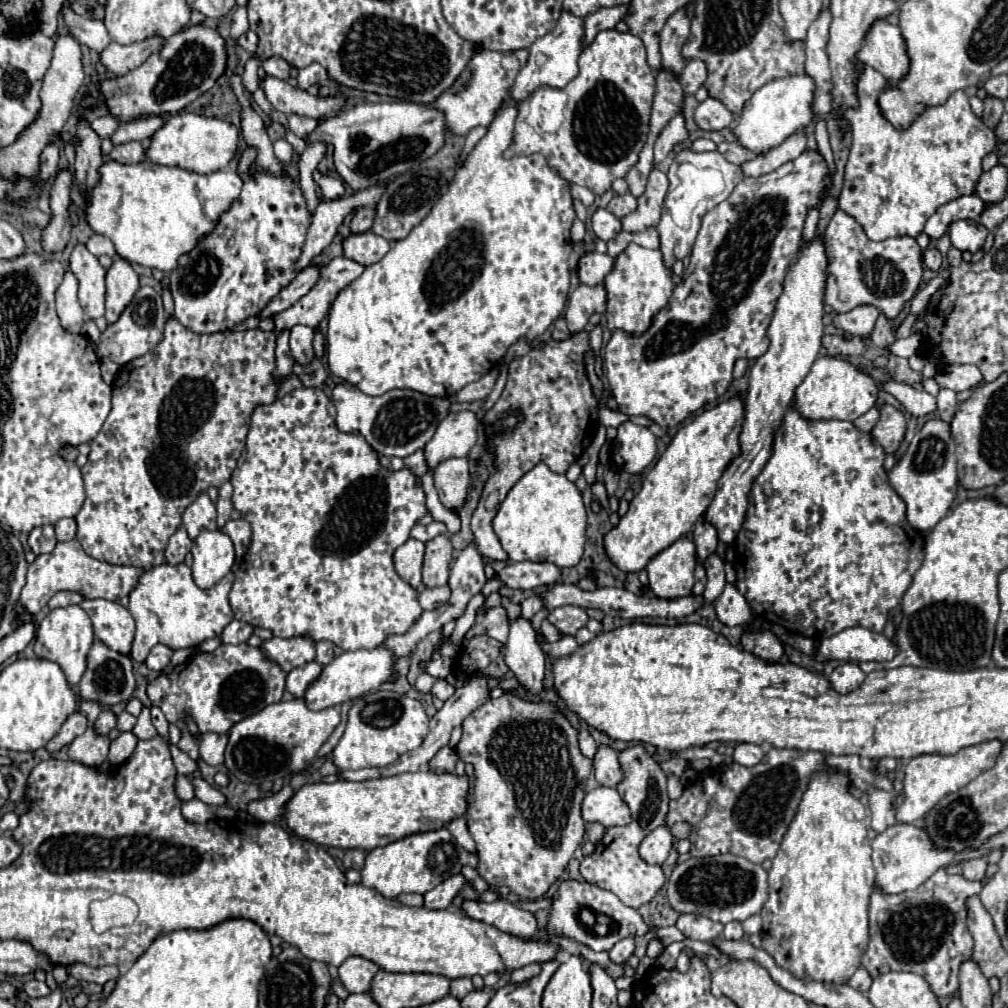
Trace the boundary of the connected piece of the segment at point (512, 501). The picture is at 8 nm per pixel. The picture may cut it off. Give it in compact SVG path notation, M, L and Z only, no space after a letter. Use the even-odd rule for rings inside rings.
M545 463L535 465L511 487L493 519L493 531L513 563L549 561L561 569L575 567L581 561L586 527L587 513L579 489L565 475L553 473Z

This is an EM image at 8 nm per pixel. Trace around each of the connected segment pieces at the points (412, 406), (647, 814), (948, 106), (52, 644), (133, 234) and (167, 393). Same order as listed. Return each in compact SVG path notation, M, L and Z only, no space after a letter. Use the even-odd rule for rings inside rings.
M339 383L333 389L333 403L337 407L337 429L345 433L359 433L367 443L387 457L407 457L417 449L423 449L435 435L437 425L449 413L447 397L429 397L411 389L391 389L379 397L365 395L351 383Z
M635 743L623 751L619 751L619 765L623 771L623 779L617 785L619 795L629 805L633 821L623 827L609 827L605 837L597 843L593 855L585 857L581 863L581 875L585 881L591 881L611 893L615 893L627 907L639 909L643 903L649 903L661 885L665 883L663 869L659 865L647 865L639 857L639 843L655 829L665 825L667 815L667 775L661 765L655 761L653 753L649 753L641 743Z
M855 65L855 71L857 71L859 107L843 111L843 115L851 123L853 143L851 143L851 153L845 167L845 185L839 195L839 209L855 217L857 223L865 229L867 237L873 241L883 241L887 237L901 237L901 235L917 237L923 231L925 221L941 205L963 195L971 195L975 191L977 179L981 175L981 161L987 153L997 149L997 137L971 111L969 97L965 91L955 91L943 105L927 107L909 129L897 131L881 115L877 107L879 93L891 83L869 65Z
M69 605L63 609L49 611L49 615L41 621L41 625L37 629L33 649L35 649L37 657L55 661L63 669L71 689L77 691L79 679L83 677L85 667L87 667L87 653L89 653L91 645L93 645L93 625L91 625L89 615L79 605Z
M109 159L99 167L99 175L101 175L99 183L87 191L87 201L85 201L85 217L89 227L99 235L109 237L119 257L167 273L177 267L177 259L181 253L191 251L203 235L215 229L219 215L227 211L229 205L239 197L243 185L243 179L229 169L215 171L209 175L199 175L179 167L155 165L151 161L123 165Z
M167 317L163 339L151 353L145 353L143 357L137 357L135 361L129 361L121 367L113 381L113 407L109 417L103 423L103 429L97 433L97 437L91 439L89 447L89 461L81 469L83 481L85 481L85 503L79 515L75 517L77 521L77 541L81 543L83 551L99 561L107 561L113 565L135 565L143 567L145 571L165 563L165 547L169 537L181 527L181 515L195 501L199 493L205 493L209 487L221 487L223 483L229 481L237 459L243 453L245 437L247 437L247 421L251 421L251 413L257 405L273 403L277 399L277 391L281 387L281 381L275 379L275 333L273 331L261 331L261 329L245 329L245 331L223 331L223 333L213 333L213 335L197 335L189 329L185 329L177 319Z

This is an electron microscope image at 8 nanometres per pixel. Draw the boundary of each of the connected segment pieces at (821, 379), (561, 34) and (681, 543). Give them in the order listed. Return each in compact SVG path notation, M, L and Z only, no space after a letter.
M819 357L805 381L795 389L795 409L801 417L815 419L839 419L839 421L855 421L863 413L867 413L877 403L877 385L867 375L855 369L849 361Z
M563 11L561 19L557 21L557 27L553 31L549 31L545 37L537 39L531 47L529 47L529 59L527 65L519 71L513 87L511 87L511 97L515 101L525 99L527 95L531 95L537 87L549 85L549 87L565 87L577 73L577 59L579 53L583 49L583 41L585 41L585 33L583 33L583 19L575 17L573 13Z
M681 537L649 561L647 573L651 591L661 599L677 599L691 595L695 583L695 565L695 543L689 537Z

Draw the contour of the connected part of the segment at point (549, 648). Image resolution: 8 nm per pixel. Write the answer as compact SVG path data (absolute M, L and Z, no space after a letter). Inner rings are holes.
M567 635L567 637L561 637L557 643L545 643L545 641L543 641L541 647L543 647L545 653L549 653L549 655L553 655L553 657L569 657L571 653L575 653L575 649L577 649L579 645L577 645L575 637Z

